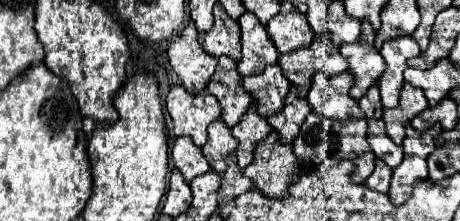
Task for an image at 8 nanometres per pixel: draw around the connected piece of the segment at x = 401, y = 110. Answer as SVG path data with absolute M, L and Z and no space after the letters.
M403 82L399 106L385 110L383 120L385 124L387 124L387 128L389 128L391 124L395 124L395 122L392 121L399 121L397 124L403 122L403 124L407 126L407 124L411 122L417 114L421 114L425 108L429 108L429 102L427 102L423 90L411 86L409 82Z

